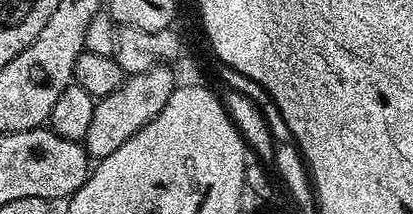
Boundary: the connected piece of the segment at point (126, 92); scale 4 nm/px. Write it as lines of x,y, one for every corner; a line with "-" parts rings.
167,64
156,65
150,71
131,74
114,92
99,98
96,102
94,119
90,119
90,131
86,131
83,146
88,151
89,158
99,159
114,155
126,139
130,139
146,123
154,120
166,107
172,92
177,89
175,75

